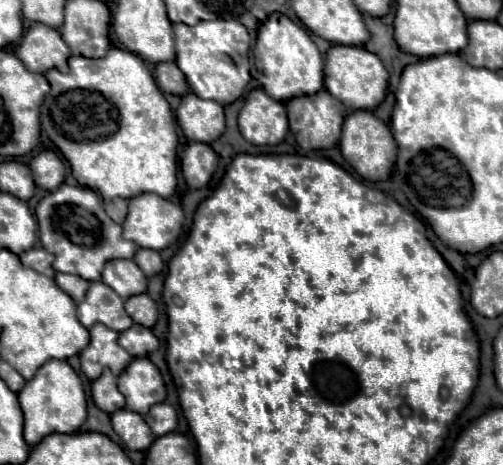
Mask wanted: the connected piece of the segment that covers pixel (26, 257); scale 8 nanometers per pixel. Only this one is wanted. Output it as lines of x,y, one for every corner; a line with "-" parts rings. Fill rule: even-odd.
29,249
29,251
21,253
19,257
21,257
21,263
25,267
29,267
29,269
33,269
33,271
49,277
49,279
53,279
53,275
55,275
55,271
51,267
53,255
49,255
45,249

